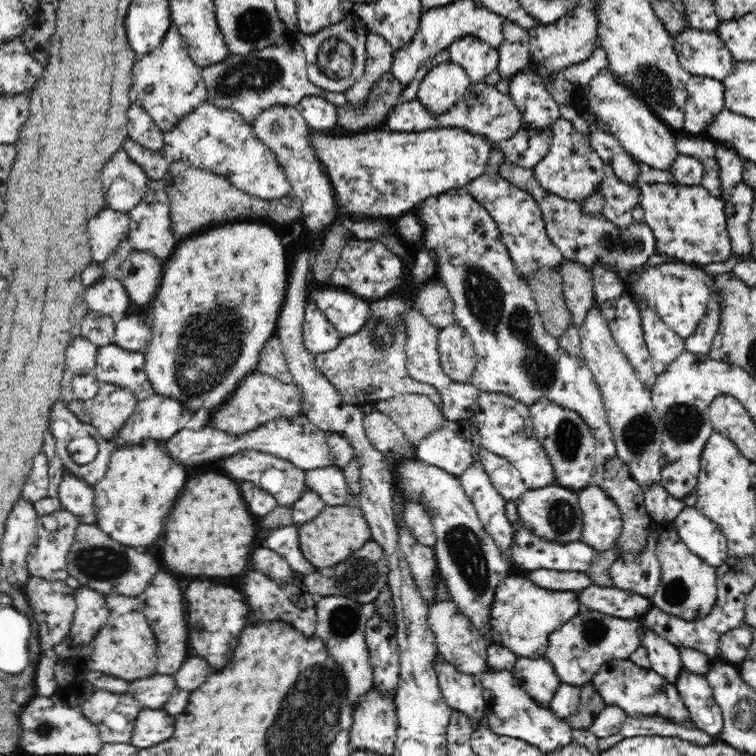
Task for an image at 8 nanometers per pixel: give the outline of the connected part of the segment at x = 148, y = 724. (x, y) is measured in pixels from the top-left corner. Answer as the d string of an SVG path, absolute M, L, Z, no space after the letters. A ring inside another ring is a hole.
M142 709L136 717L132 744L138 748L154 746L172 738L174 734L174 718L164 710Z

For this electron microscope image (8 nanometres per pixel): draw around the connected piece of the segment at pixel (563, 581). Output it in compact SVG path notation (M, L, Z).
M541 568L528 572L528 578L538 586L553 591L580 591L593 585L585 572L564 572Z

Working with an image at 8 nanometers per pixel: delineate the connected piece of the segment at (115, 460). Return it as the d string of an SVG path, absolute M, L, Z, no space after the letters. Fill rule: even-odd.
M142 439L134 445L124 445L113 451L106 476L93 485L95 524L110 538L138 548L156 542L162 534L166 512L172 510L188 470L166 451L158 439Z

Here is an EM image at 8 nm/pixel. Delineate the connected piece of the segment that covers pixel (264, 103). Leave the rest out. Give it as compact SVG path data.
M290 30L286 31L276 43L262 50L252 51L244 56L230 54L222 62L214 63L209 67L202 67L201 75L208 91L207 101L215 104L218 108L238 112L249 123L253 122L254 118L260 112L264 112L266 108L278 105L296 107L296 104L306 96L322 97L335 105L342 105L347 102L344 93L330 92L310 82L303 46L298 42L296 32Z

